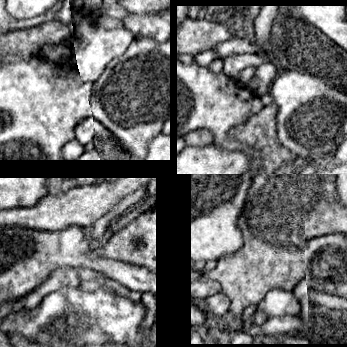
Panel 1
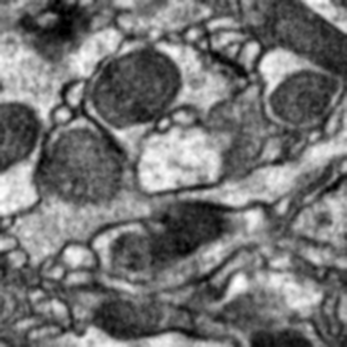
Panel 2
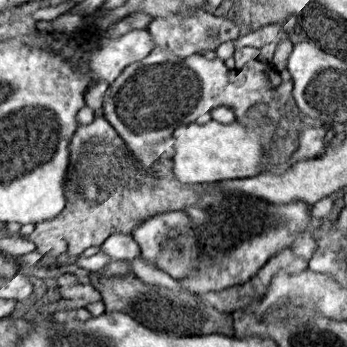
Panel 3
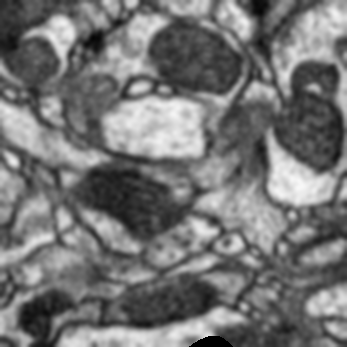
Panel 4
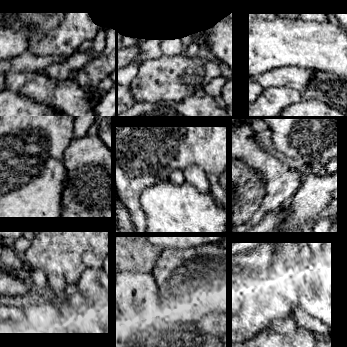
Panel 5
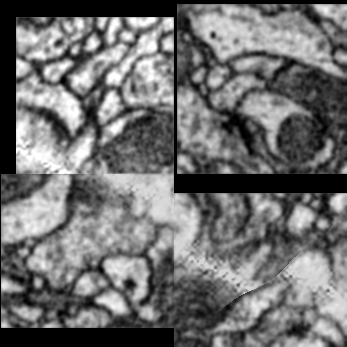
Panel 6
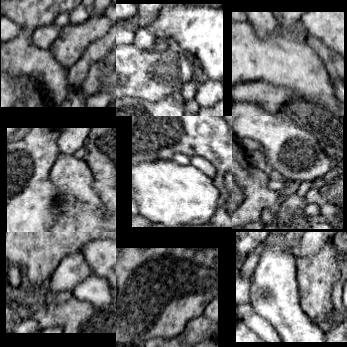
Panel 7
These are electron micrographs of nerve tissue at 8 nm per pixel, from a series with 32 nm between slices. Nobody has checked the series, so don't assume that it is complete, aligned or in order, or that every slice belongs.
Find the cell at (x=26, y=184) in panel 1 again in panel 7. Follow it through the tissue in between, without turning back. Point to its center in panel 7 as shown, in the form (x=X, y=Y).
(x=172, y=193)

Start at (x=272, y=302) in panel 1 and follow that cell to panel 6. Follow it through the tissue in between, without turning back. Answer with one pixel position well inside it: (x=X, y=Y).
(x=93, y=281)

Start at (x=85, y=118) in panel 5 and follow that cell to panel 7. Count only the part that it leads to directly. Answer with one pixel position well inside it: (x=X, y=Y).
(x=73, y=136)

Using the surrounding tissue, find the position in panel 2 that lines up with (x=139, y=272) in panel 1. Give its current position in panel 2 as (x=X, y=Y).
(x=323, y=249)

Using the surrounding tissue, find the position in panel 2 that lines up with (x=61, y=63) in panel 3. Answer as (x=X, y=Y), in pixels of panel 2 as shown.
(x=42, y=60)

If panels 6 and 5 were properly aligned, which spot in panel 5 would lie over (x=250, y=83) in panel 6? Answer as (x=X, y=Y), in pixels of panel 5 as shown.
(x=284, y=95)

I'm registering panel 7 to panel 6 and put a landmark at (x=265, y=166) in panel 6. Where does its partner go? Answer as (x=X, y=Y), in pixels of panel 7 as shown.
(x=261, y=176)

